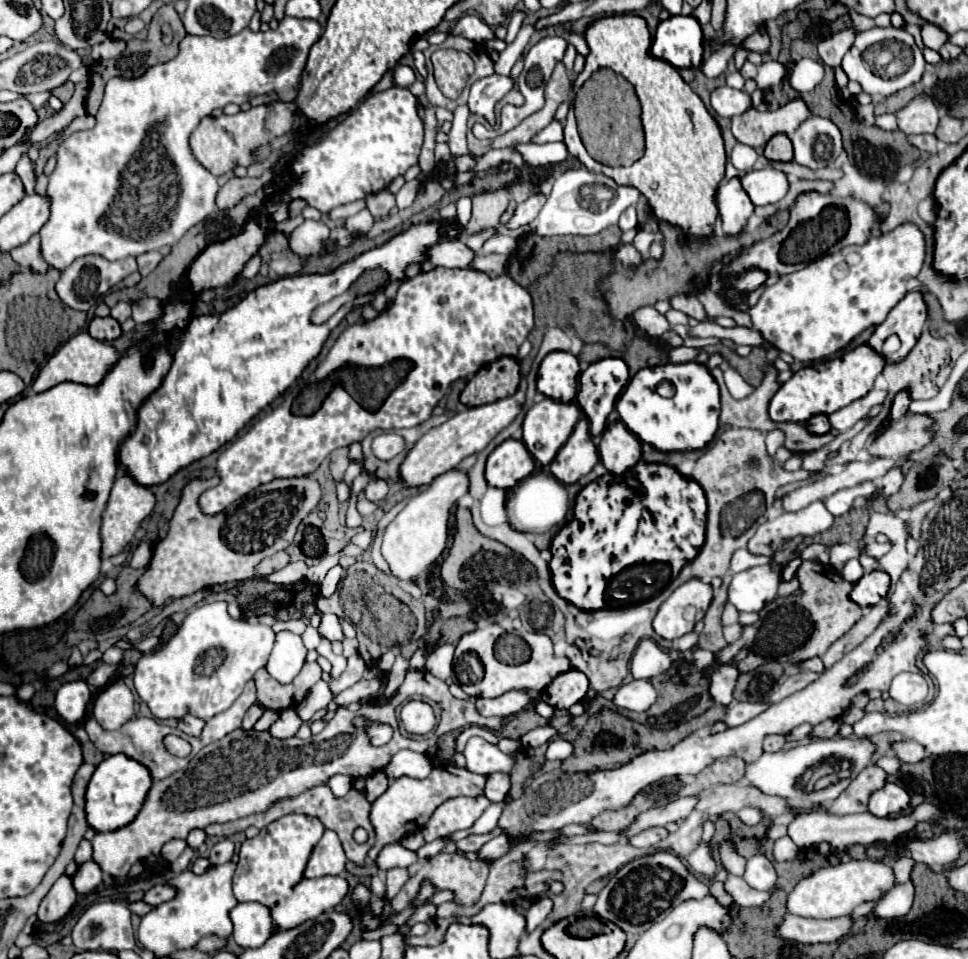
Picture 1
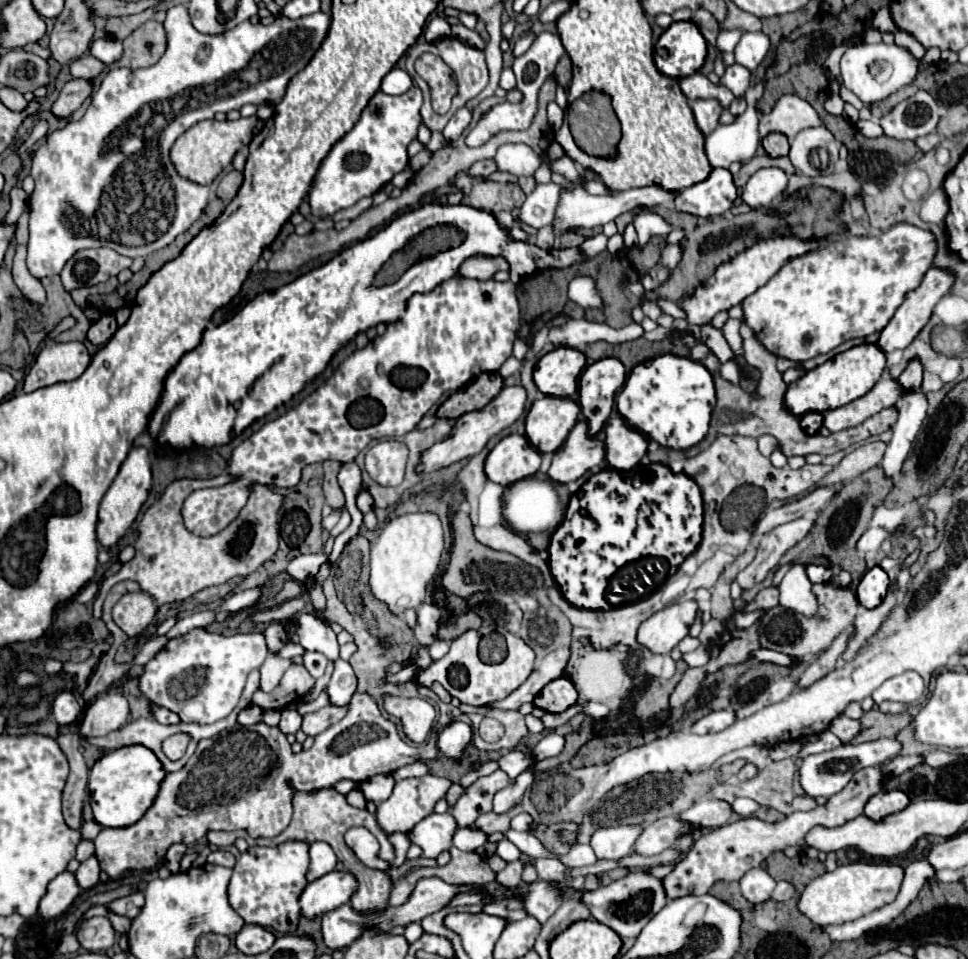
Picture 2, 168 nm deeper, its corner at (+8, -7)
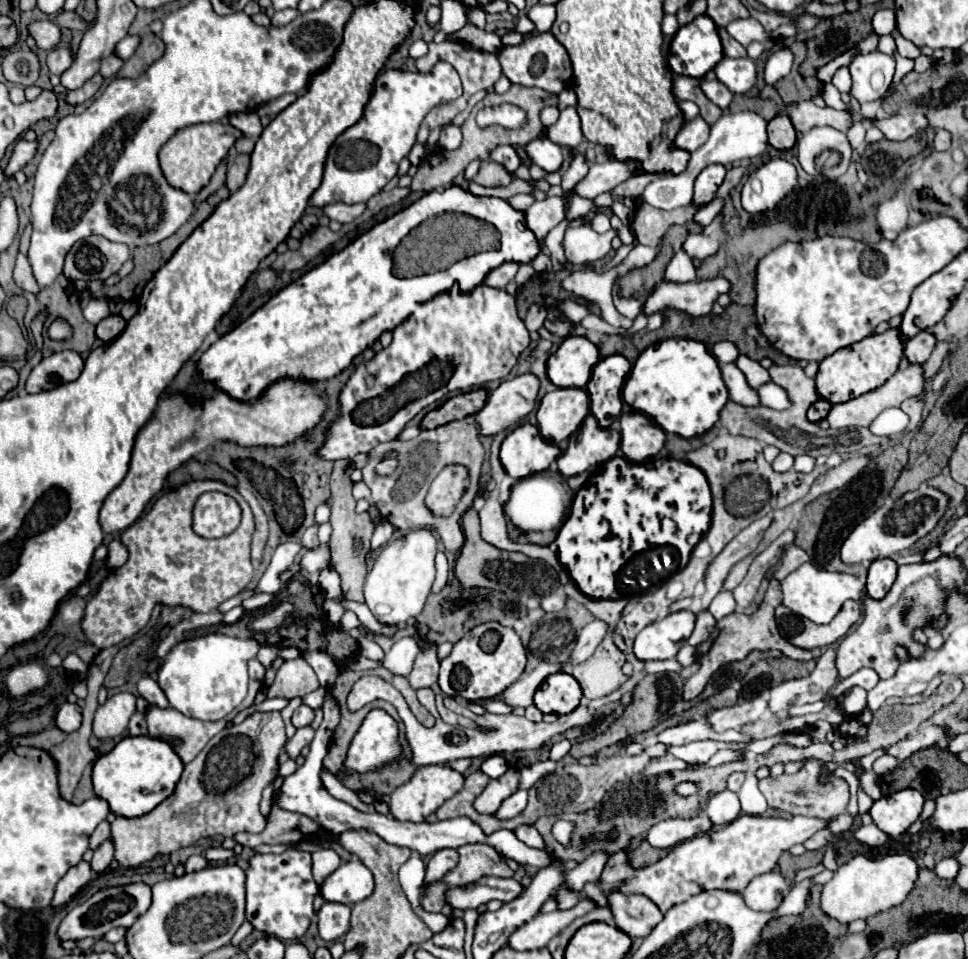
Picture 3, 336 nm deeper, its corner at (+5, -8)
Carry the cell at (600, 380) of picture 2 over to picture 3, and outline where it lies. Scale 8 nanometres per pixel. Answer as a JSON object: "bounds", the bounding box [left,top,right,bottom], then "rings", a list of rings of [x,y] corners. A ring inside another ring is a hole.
{"bounds":[587,354,631,428],"rings":[[[613,354],[597,362],[591,380],[587,384],[589,406],[603,428],[609,428],[621,414],[621,388],[631,370],[625,356]]]}

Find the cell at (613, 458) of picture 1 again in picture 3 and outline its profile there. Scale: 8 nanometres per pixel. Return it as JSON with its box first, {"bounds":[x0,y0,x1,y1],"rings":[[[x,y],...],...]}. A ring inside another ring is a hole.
{"bounds":[621,414,665,464],"rings":[[[621,414],[621,452],[629,462],[641,464],[659,454],[665,444],[665,432],[645,414]]]}

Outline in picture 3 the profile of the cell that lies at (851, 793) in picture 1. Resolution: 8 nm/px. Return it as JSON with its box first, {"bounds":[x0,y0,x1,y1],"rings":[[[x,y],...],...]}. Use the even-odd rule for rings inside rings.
{"bounds":[601,814,831,912],"rings":[[[741,814],[737,820],[723,828],[713,828],[701,836],[685,840],[657,864],[641,870],[631,868],[623,852],[613,854],[601,874],[601,888],[603,892],[621,890],[625,894],[645,894],[659,906],[661,912],[667,912],[671,906],[713,888],[743,892],[751,878],[771,872],[785,850],[795,844],[803,844],[807,838],[827,828],[829,824],[831,820],[809,816],[793,816],[789,820],[783,820]]]}

